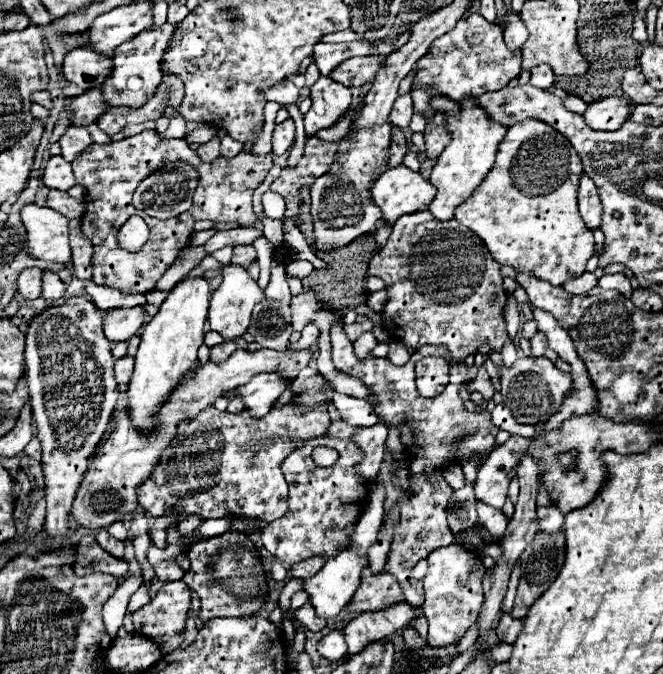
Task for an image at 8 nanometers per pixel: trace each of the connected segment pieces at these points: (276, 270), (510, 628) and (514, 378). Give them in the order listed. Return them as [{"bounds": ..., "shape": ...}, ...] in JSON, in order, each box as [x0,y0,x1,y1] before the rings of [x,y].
[{"bounds":[266,263,292,301],"shape":[[[272,263],[272,273],[270,273],[270,283],[268,283],[268,287],[266,287],[266,297],[268,299],[286,299],[288,301],[288,297],[292,295],[290,293],[290,289],[288,289],[288,279],[286,279],[286,273],[284,273],[284,265],[280,265],[280,263]]]},{"bounds":[498,613,524,643],"shape":[[[504,613],[500,619],[500,629],[498,629],[500,641],[514,643],[522,629],[524,629],[524,619],[516,619],[516,617],[510,617],[510,613]]]},{"bounds":[500,357,572,425],"shape":[[[524,357],[514,361],[512,367],[500,365],[500,393],[504,399],[504,405],[512,411],[514,419],[518,423],[534,423],[538,425],[540,419],[546,419],[548,415],[556,413],[560,407],[560,401],[564,399],[564,393],[572,389],[572,375],[562,373],[552,361],[546,357]]]}]

